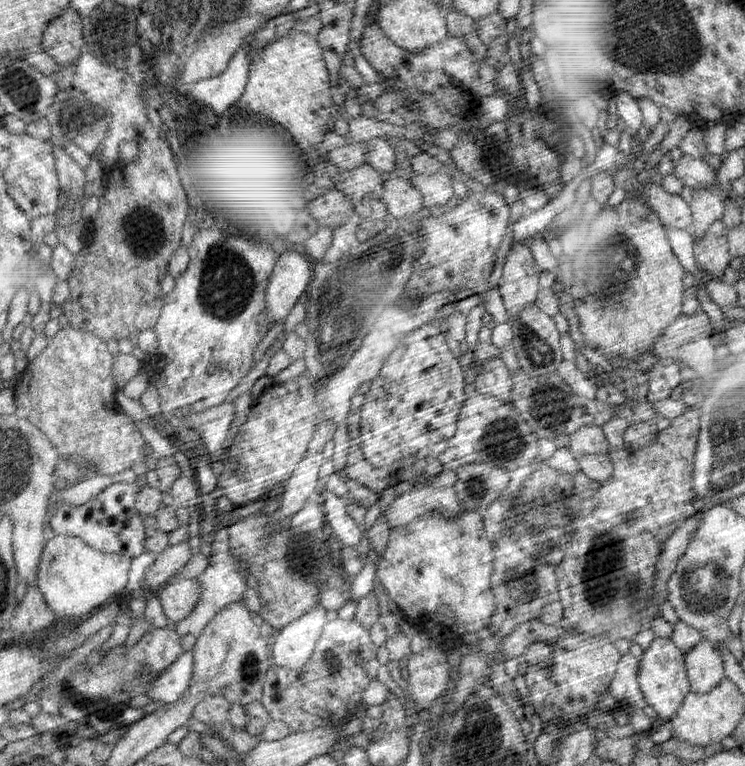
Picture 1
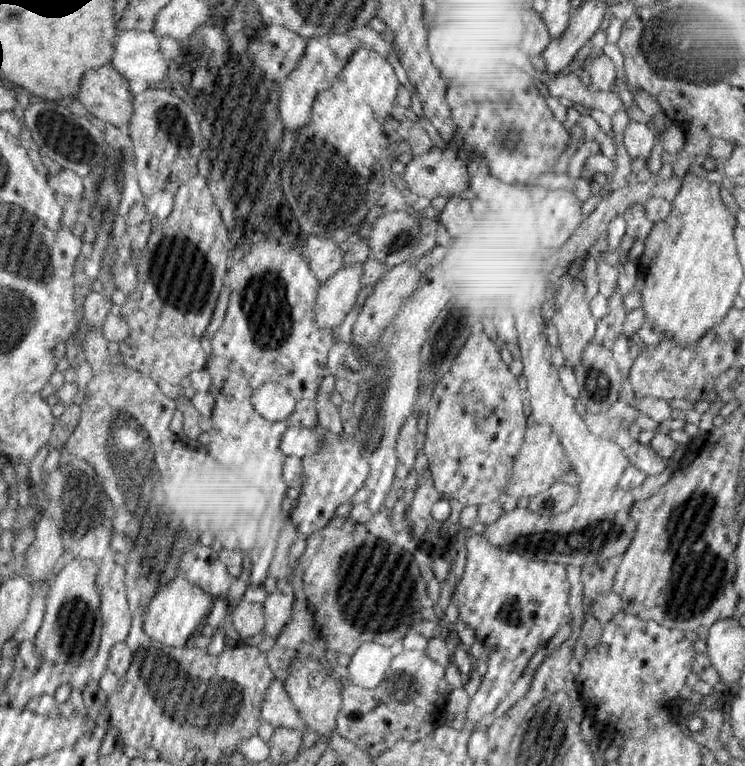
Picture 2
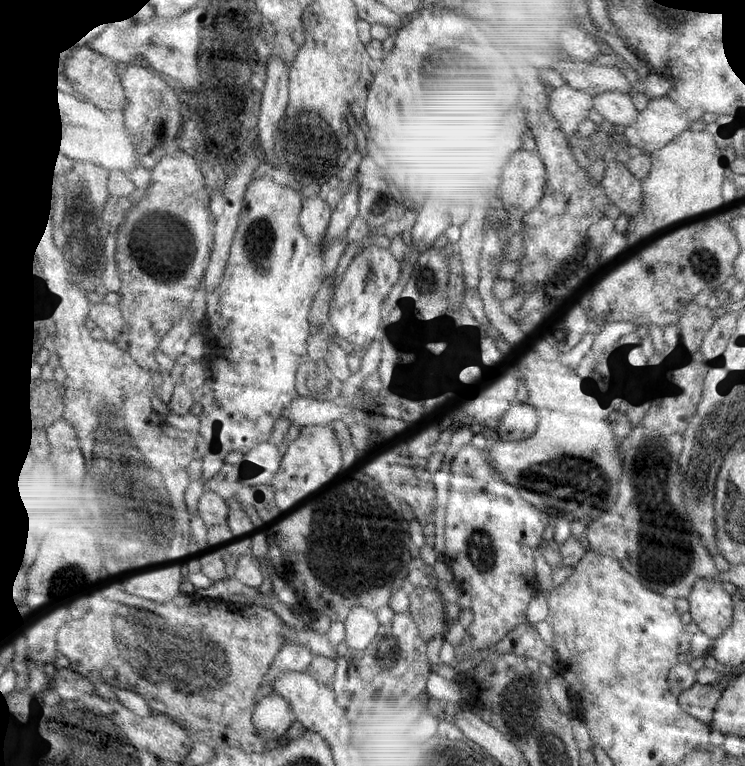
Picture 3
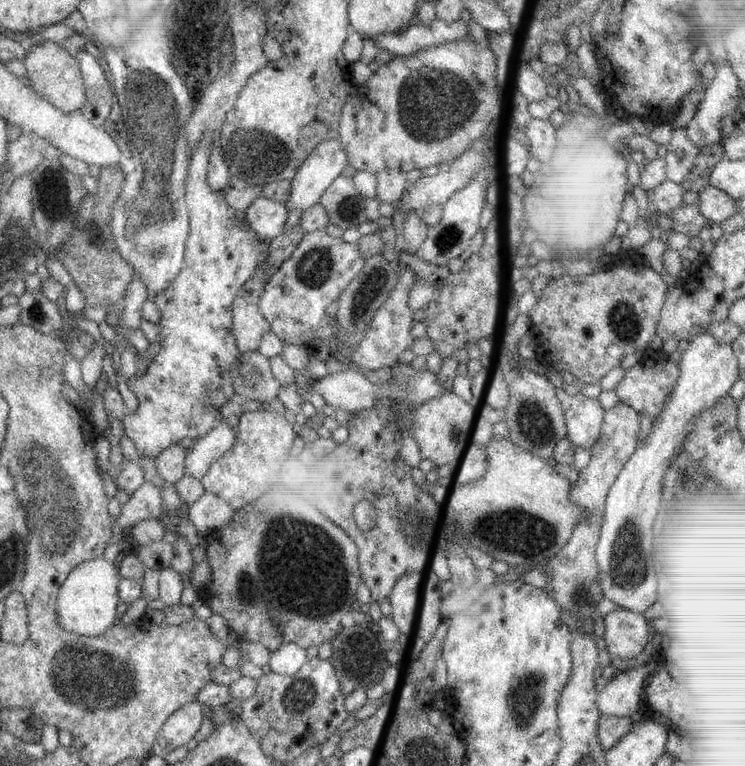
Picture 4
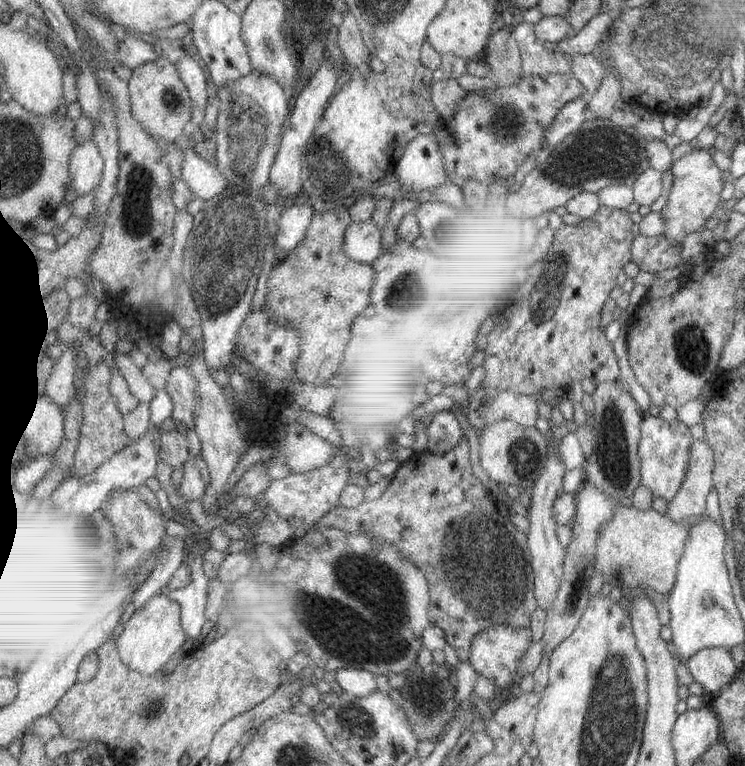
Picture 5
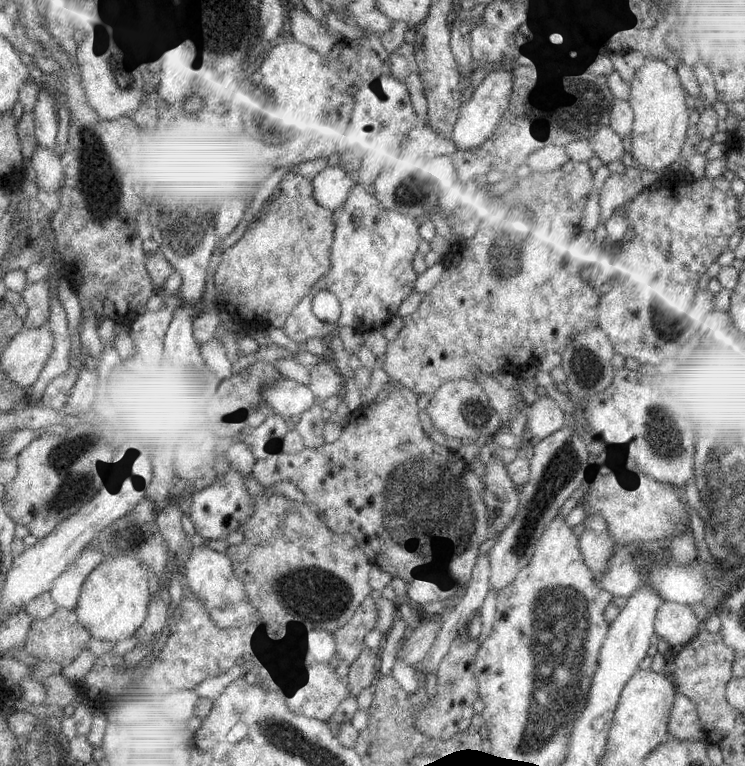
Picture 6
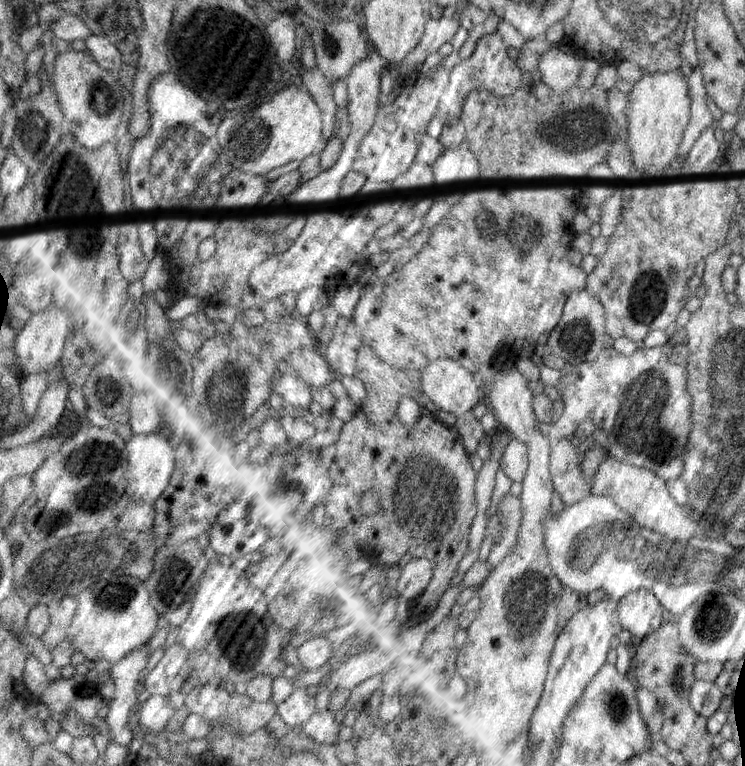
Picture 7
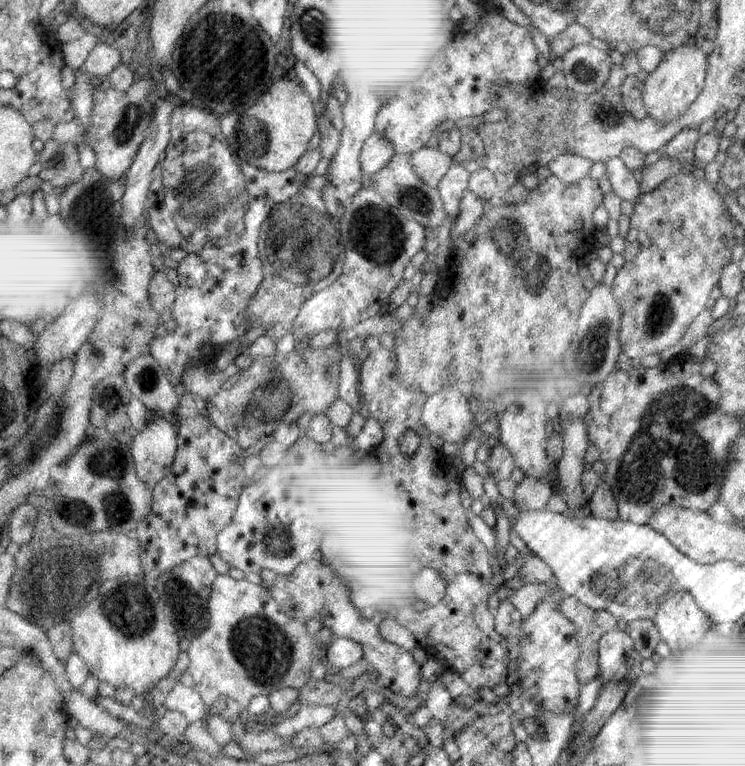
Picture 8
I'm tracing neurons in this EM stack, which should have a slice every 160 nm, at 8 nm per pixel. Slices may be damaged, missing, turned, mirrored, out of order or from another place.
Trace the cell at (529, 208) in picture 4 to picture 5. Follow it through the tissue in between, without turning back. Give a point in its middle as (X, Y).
(651, 255)

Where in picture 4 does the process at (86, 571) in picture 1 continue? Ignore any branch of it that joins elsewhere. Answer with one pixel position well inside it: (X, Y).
(87, 605)

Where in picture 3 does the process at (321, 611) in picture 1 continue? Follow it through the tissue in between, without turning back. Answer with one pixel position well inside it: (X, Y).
(363, 625)

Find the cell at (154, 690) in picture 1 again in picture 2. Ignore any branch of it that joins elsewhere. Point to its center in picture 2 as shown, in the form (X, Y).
(278, 711)

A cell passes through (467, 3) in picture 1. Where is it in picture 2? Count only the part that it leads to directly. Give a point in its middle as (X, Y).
(537, 39)

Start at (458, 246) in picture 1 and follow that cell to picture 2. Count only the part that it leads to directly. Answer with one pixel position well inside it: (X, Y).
(560, 214)

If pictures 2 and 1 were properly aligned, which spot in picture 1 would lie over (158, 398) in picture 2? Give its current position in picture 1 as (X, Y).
(107, 361)

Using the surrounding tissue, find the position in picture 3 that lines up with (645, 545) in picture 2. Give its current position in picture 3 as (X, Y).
(610, 499)

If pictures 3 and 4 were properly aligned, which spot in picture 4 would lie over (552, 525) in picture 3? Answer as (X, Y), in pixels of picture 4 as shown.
(473, 567)

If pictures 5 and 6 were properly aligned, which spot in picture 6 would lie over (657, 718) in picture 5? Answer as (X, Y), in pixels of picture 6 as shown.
(616, 679)

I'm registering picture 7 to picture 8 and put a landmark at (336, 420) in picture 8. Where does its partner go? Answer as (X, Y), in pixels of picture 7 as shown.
(321, 382)

